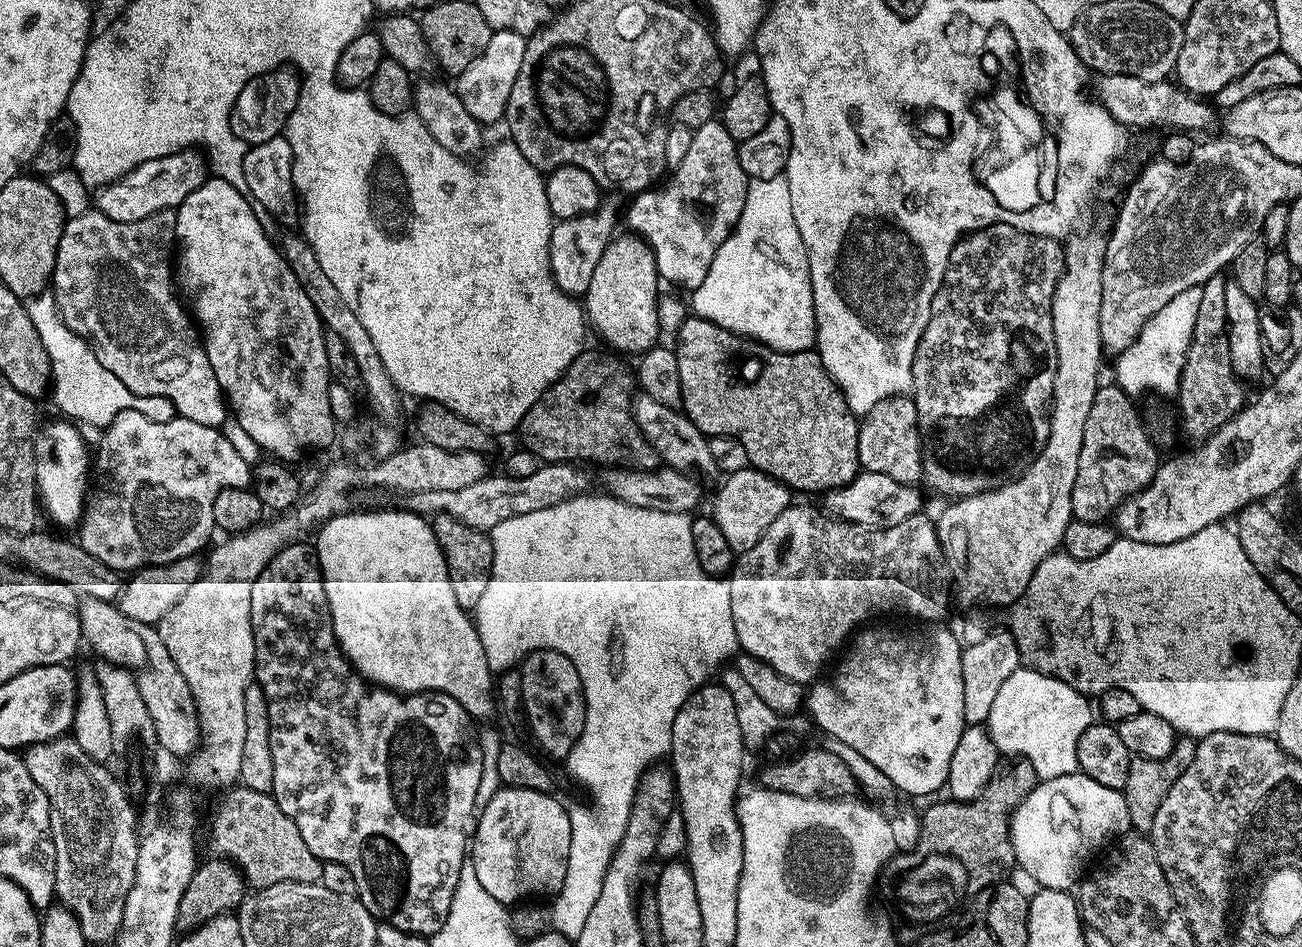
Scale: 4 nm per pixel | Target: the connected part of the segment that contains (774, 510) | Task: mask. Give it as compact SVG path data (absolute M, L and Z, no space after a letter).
M751 466L727 473L723 477L724 485L716 494L716 501L712 504L710 515L716 521L718 530L722 530L726 542L733 546L750 546L766 534L770 522L782 514L794 500L791 496L789 485L783 480L776 480L772 476L767 476L765 472L760 472Z

